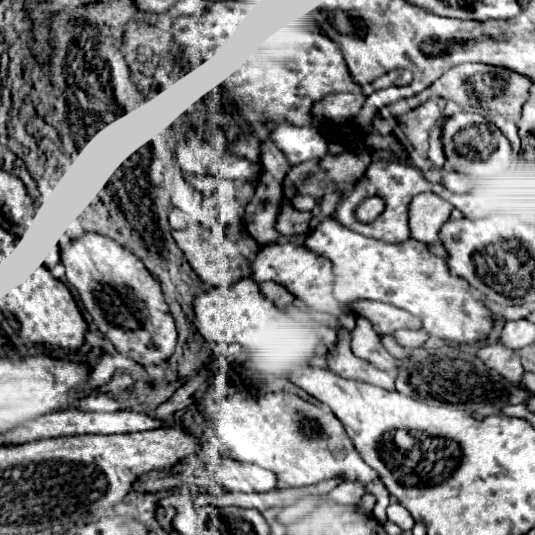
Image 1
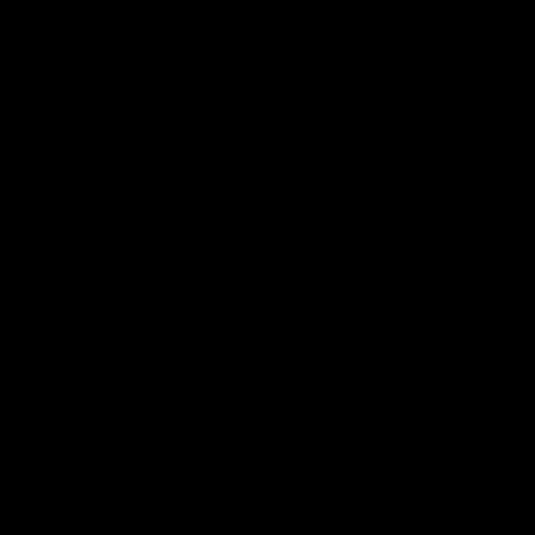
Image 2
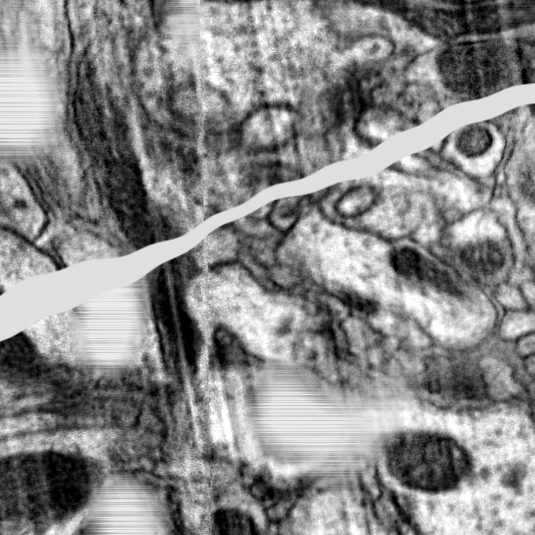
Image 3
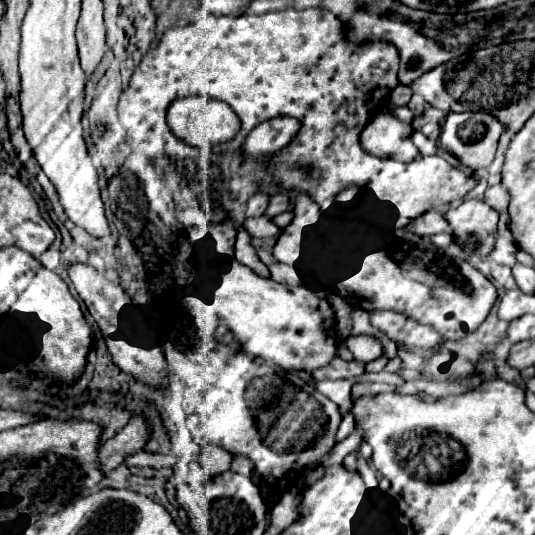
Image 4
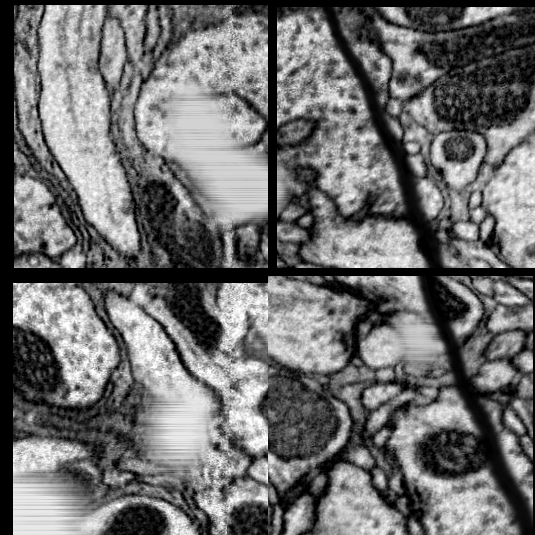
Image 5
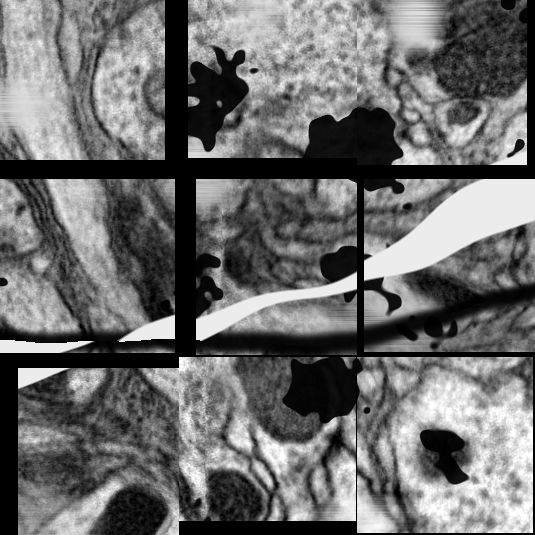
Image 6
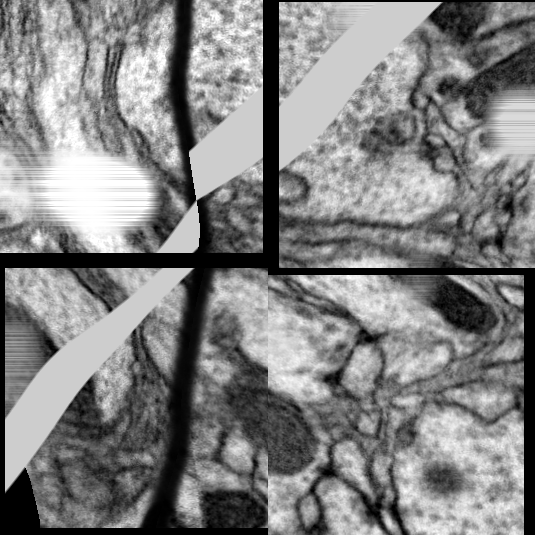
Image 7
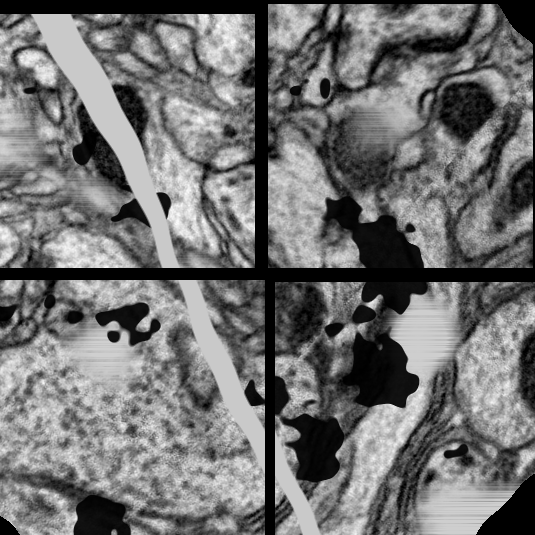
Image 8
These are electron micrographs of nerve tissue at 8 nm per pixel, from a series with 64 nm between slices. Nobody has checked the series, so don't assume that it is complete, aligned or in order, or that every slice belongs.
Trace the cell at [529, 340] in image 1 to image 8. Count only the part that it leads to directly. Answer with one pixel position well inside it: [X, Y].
[37, 67]

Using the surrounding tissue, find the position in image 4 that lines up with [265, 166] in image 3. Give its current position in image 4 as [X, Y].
[268, 174]

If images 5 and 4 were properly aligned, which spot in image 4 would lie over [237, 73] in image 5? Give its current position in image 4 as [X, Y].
[212, 74]

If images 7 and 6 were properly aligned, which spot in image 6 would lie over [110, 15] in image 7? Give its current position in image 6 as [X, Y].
[85, 15]

